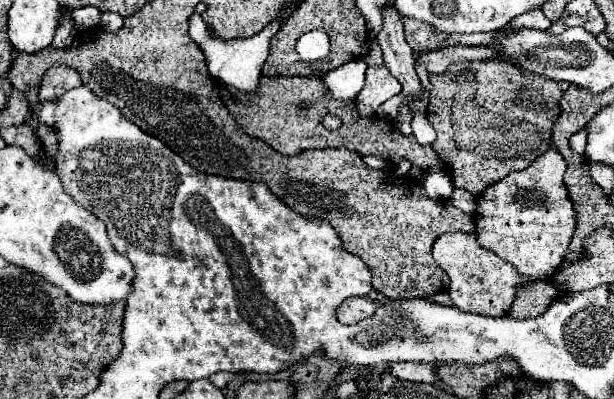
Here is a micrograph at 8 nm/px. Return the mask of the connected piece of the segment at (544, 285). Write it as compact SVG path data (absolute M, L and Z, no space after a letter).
M529 281L525 285L519 285L515 301L509 309L509 317L515 319L537 317L549 309L555 297L557 297L557 289L549 281Z

